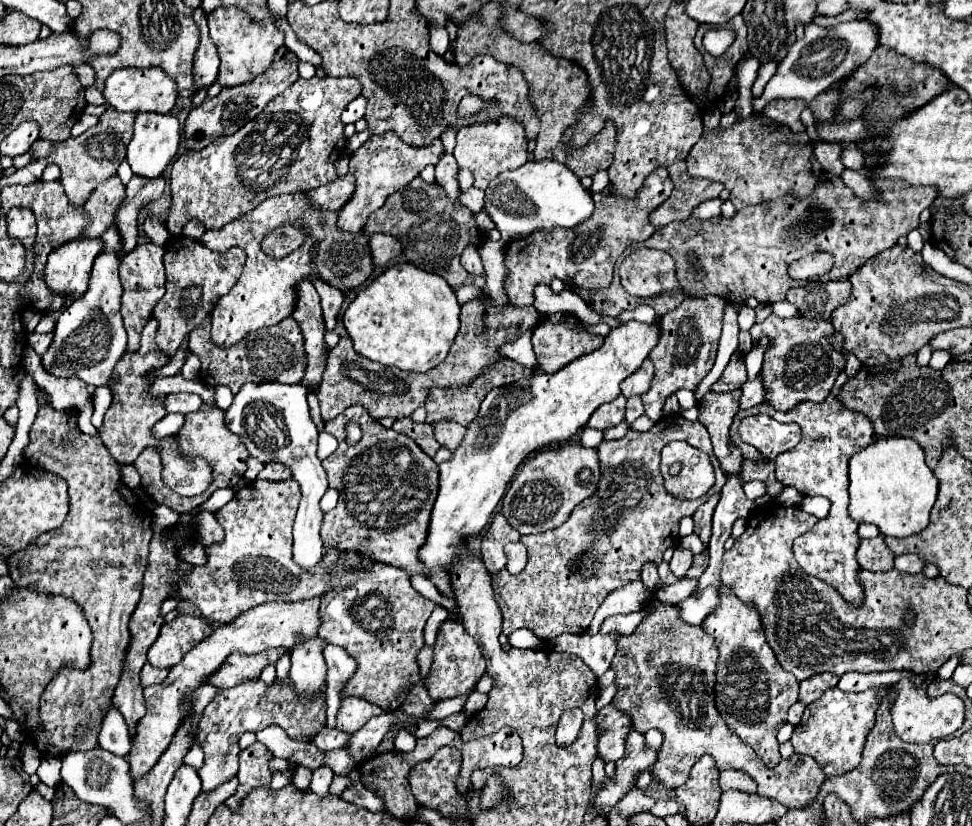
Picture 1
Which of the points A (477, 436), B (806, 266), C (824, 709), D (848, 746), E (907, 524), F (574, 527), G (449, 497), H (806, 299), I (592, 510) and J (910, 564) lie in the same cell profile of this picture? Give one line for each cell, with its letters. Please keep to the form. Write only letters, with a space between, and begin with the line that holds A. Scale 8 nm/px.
A G
B
C D
E
F I
H
J

